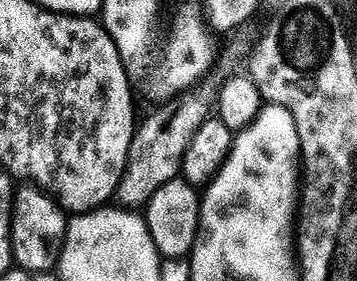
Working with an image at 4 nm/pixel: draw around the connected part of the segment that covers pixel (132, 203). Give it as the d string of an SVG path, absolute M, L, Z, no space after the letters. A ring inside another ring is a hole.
M187 99L179 100L172 105L177 105L176 107L169 106L157 110L160 112L145 122L143 120L137 128L136 135L132 139L123 179L116 190L115 200L123 210L136 211L145 208L162 185L168 184L181 174L186 149L196 135L197 129L210 115L207 105L202 100Z

